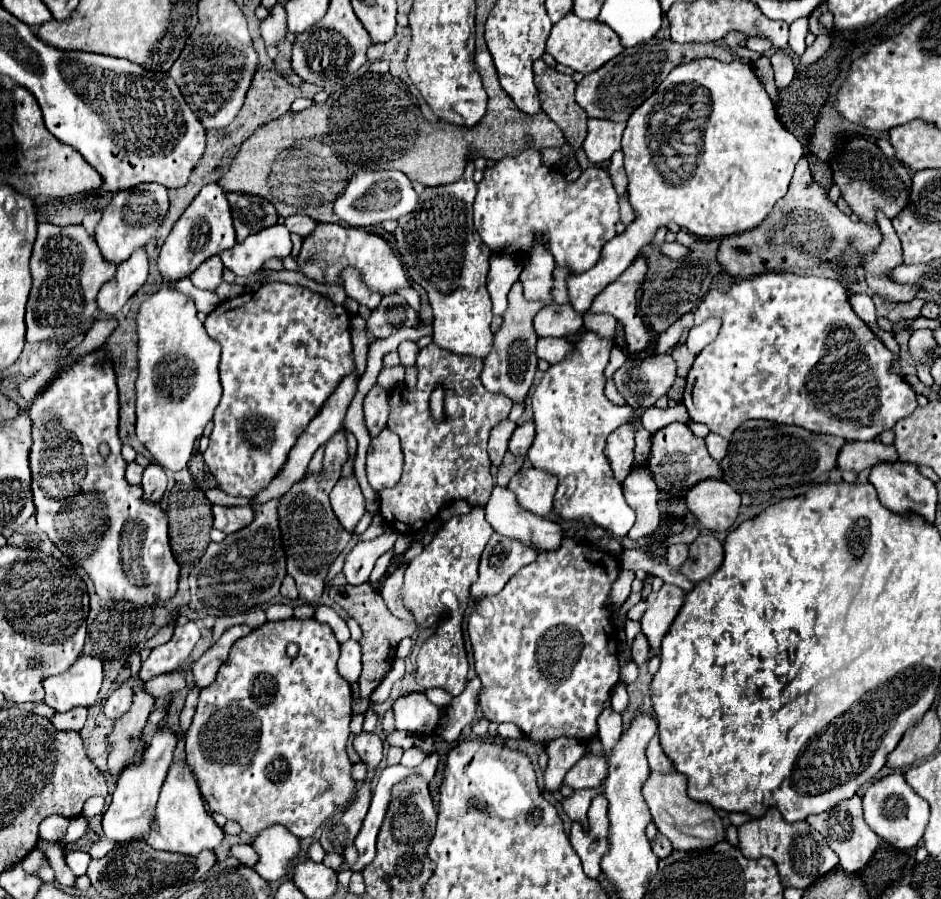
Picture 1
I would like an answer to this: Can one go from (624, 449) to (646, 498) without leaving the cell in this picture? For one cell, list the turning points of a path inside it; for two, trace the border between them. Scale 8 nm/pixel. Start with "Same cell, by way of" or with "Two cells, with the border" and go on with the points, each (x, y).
Two cells, with the border (621, 484), (624, 484), (626, 477), (630, 474), (635, 459), (634, 447), (636, 426)

